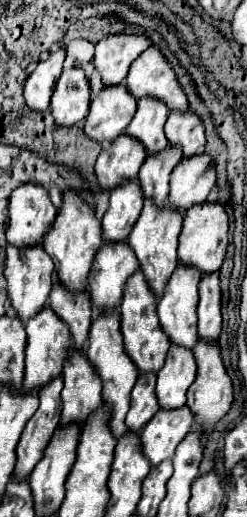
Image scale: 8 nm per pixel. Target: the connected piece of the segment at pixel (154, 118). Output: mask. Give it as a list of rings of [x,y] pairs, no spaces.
[[[144,98],[144,102],[138,102],[136,116],[128,124],[126,134],[136,138],[148,154],[158,154],[168,146],[168,140],[164,136],[166,118],[166,106],[160,106],[160,102],[152,102],[152,98]]]

